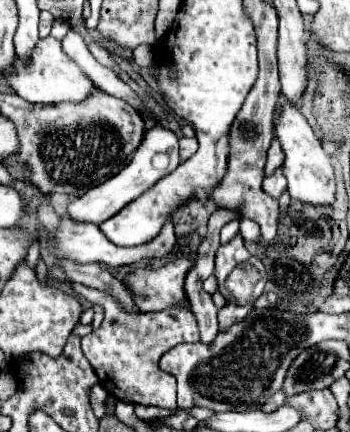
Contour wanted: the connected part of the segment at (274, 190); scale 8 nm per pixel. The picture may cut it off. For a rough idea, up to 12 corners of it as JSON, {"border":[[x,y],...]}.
{"border":[[281,168],[265,176],[263,190],[273,198],[283,194],[287,182]]}

